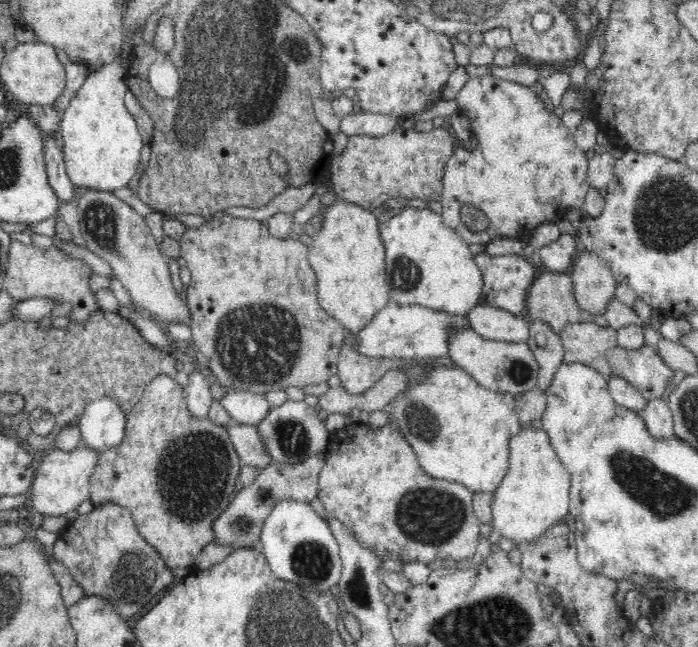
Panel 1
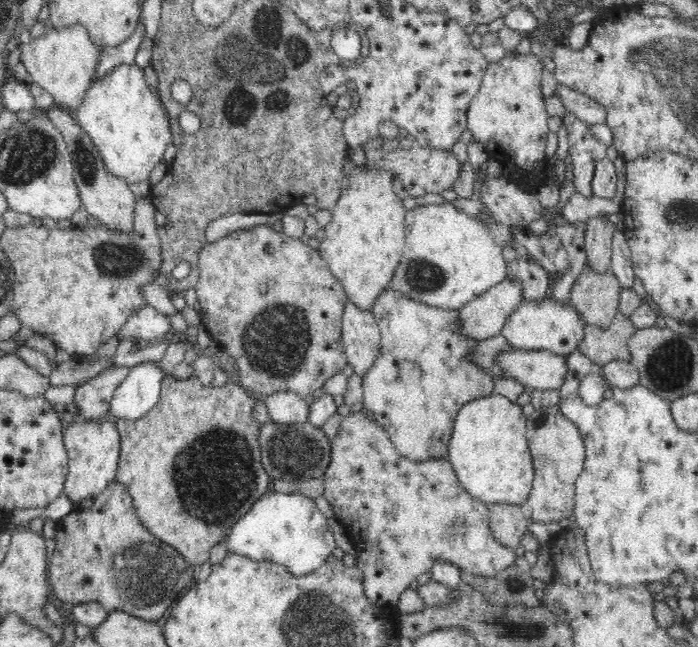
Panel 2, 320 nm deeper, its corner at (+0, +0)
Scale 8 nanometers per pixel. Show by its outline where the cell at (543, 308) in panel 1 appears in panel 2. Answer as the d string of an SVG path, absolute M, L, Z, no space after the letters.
M587 264L572 284L570 303L585 324L606 327L618 312L621 291L612 270L600 273Z

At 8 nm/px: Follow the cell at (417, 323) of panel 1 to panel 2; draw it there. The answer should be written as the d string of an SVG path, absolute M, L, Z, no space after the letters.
M506 277L458 309L460 314L456 331L477 341L498 336L509 314L522 301L522 283L518 279Z

